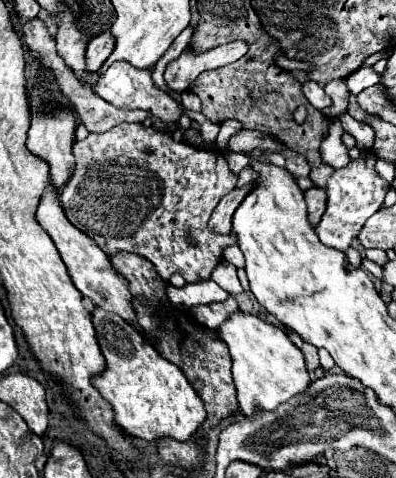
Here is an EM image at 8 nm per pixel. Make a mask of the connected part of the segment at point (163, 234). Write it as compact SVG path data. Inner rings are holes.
M121 123L107 133L91 133L73 145L75 169L63 187L61 203L67 219L83 229L107 255L119 251L139 253L149 259L157 273L167 281L173 273L183 275L187 283L209 279L221 259L223 247L235 243L235 237L217 237L207 229L209 215L223 195L227 195L237 177L229 171L223 153L195 149L177 143L171 135L145 127L143 123Z

